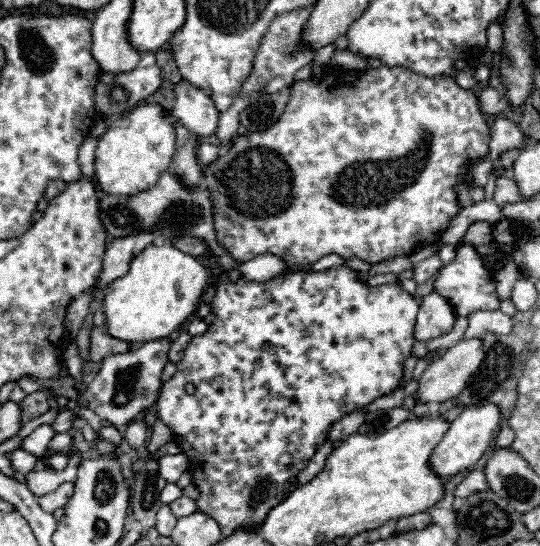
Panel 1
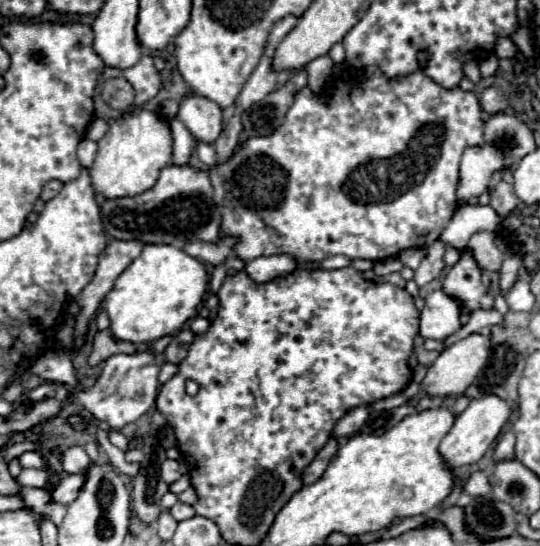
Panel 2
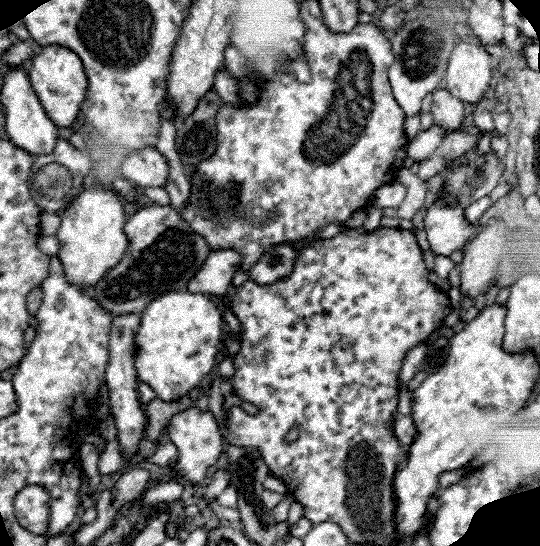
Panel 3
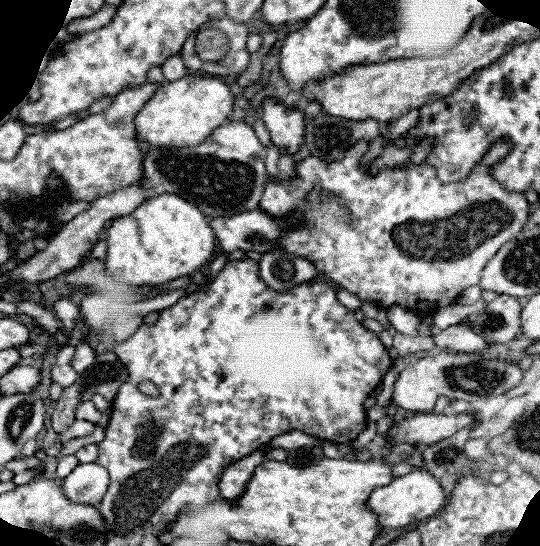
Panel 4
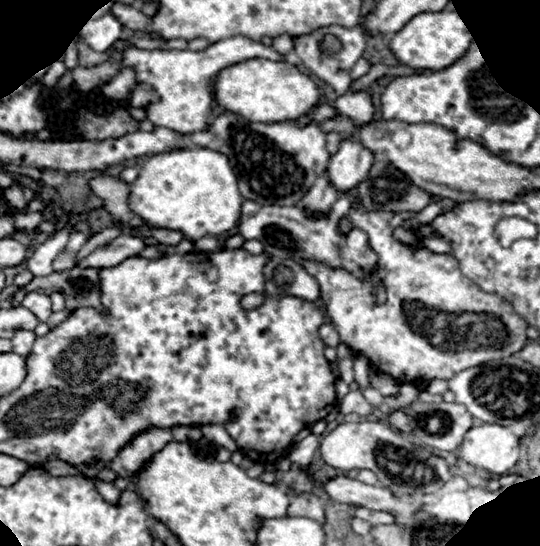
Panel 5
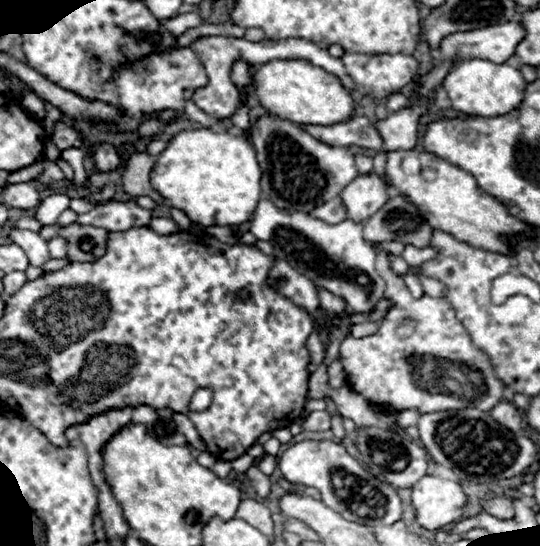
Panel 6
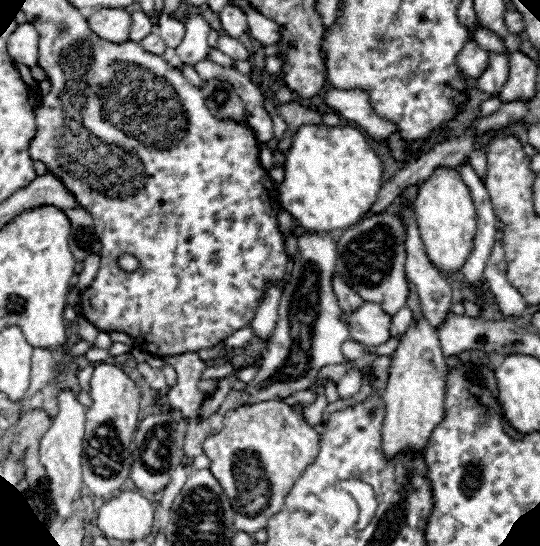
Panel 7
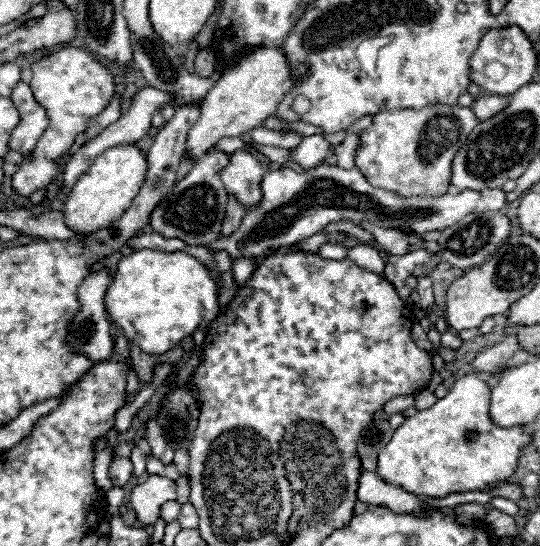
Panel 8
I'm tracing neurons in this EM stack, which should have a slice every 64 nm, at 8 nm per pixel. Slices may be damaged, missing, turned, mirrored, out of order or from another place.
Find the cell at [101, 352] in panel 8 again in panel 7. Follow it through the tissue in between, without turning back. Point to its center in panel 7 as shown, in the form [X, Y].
[352, 105]

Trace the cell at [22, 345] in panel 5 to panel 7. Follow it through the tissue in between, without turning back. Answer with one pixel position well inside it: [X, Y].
[151, 43]

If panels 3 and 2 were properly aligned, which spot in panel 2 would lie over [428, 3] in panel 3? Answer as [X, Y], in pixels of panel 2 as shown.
[532, 103]

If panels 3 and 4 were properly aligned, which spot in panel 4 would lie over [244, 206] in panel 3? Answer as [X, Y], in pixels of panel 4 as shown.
[308, 211]

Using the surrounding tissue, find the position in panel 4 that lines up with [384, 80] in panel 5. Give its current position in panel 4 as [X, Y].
[276, 49]

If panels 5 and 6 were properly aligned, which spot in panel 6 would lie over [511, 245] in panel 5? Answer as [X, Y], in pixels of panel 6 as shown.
[511, 303]

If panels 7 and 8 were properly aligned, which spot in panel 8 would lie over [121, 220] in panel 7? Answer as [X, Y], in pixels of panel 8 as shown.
[335, 417]

